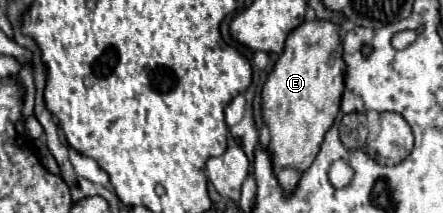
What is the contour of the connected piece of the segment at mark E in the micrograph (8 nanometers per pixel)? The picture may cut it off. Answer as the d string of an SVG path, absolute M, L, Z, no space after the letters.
M328 20L302 22L288 36L284 52L262 88L262 120L270 130L268 154L278 184L292 194L300 176L314 162L324 134L332 126L345 88L346 66L338 26Z

